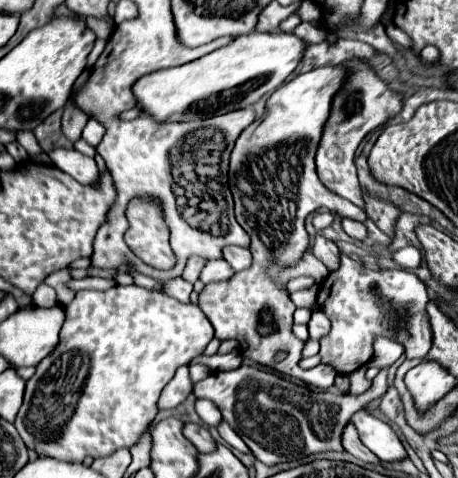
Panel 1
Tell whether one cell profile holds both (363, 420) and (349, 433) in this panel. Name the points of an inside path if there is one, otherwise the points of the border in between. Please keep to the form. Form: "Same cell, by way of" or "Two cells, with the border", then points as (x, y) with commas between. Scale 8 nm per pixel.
Two cells, with the border (350, 422), (355, 426), (363, 445), (375, 453), (382, 462)

